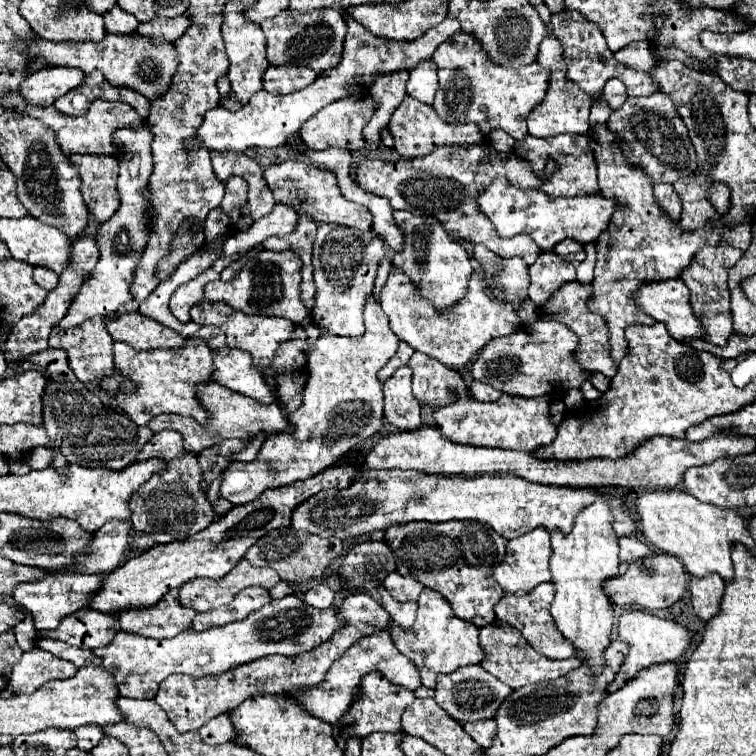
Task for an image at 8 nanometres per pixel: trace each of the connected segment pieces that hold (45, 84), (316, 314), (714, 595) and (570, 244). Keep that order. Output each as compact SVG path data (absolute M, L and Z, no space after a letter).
M40 68L24 78L20 94L32 106L52 106L52 102L82 82L84 72L78 68Z
M320 224L312 254L316 284L314 308L310 312L312 324L322 332L328 330L336 336L360 336L364 332L364 300L374 288L376 272L384 254L384 244L374 232L342 228L340 224Z
M708 574L704 578L690 580L690 594L694 612L702 620L710 620L714 612L718 612L718 600L724 592L724 580L718 574Z
M562 240L560 244L556 244L554 248L554 254L560 256L562 260L570 260L570 262L582 262L584 260L584 248L582 244L578 244L576 240Z

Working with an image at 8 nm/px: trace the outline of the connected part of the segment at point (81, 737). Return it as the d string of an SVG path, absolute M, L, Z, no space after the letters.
M86 724L82 728L76 728L74 734L78 738L78 748L82 748L82 750L92 750L104 736L104 732L98 724Z

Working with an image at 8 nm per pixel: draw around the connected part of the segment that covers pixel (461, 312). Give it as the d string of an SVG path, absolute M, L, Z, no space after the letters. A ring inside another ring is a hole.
M510 258L504 264L494 264L492 270L474 270L466 298L446 312L438 312L434 306L430 306L430 302L422 300L410 280L400 272L390 272L380 292L380 300L386 316L390 318L390 328L400 340L408 342L414 350L424 352L454 370L460 370L472 362L476 352L492 338L512 334L514 326L520 324L516 308L526 298L528 284L528 264L524 260Z

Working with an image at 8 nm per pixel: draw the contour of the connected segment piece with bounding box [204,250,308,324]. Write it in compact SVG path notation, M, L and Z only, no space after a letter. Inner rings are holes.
M286 250L284 252L284 268L274 266L274 264L270 264L270 266L248 264L230 282L222 282L222 280L208 282L204 288L204 298L224 302L232 308L238 308L244 314L284 316L284 318L290 318L294 324L304 324L308 320L308 310L306 310L306 304L300 296L300 278L302 278L300 276L300 262L294 252Z

